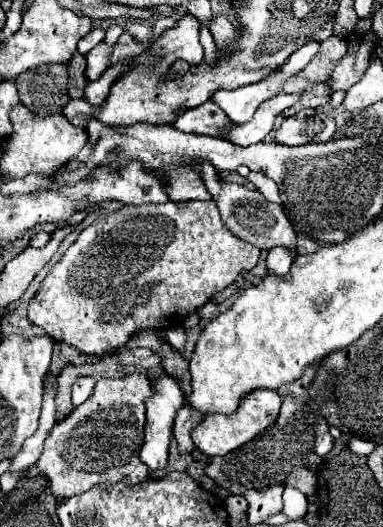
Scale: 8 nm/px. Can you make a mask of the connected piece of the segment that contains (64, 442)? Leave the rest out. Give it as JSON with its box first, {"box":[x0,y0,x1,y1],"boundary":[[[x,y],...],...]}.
{"box":[37,374,153,502],"boundary":[[[127,374],[123,378],[99,378],[93,394],[77,406],[65,420],[57,422],[45,438],[45,450],[37,462],[39,474],[47,478],[53,496],[63,502],[79,496],[95,486],[113,486],[127,480],[129,486],[141,484],[149,476],[149,468],[139,460],[145,430],[145,400],[153,396],[151,380],[145,374]]]}

